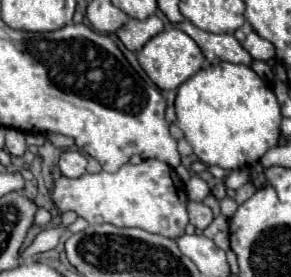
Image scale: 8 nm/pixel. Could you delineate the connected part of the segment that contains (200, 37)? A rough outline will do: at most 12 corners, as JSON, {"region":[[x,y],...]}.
{"region":[[190,21],[172,23],[188,33],[214,65],[250,65],[252,57],[234,35],[214,35]]}

